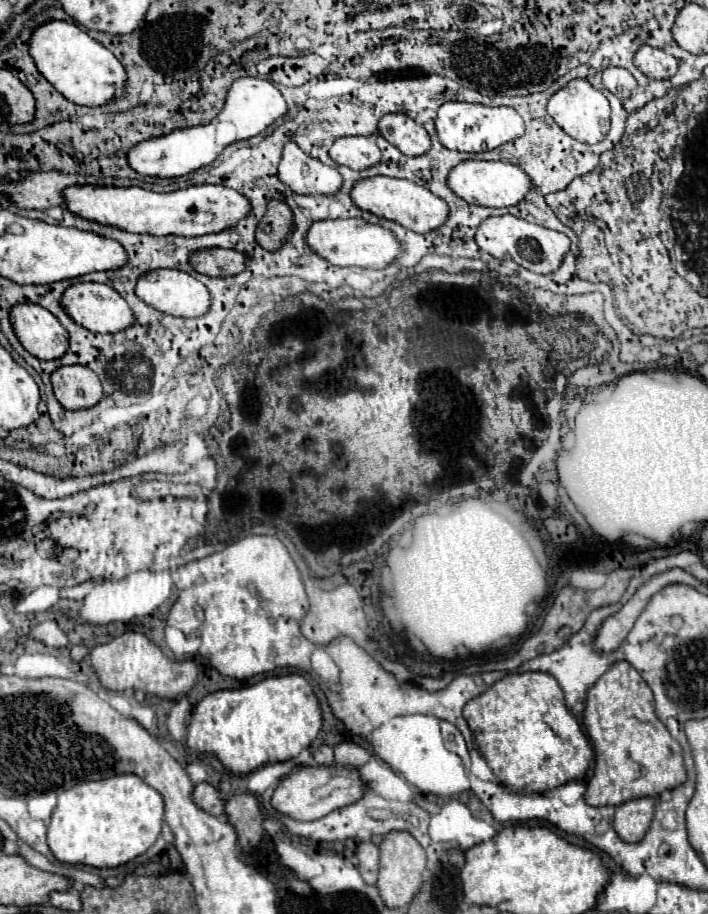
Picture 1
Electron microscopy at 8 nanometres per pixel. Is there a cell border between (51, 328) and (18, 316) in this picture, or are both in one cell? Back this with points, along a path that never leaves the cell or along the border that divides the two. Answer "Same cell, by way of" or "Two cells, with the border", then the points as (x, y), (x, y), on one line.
Same cell, by way of (21, 323)

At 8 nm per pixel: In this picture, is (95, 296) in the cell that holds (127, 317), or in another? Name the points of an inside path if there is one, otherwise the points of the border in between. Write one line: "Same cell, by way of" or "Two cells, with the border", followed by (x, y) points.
Same cell, by way of (106, 307)

